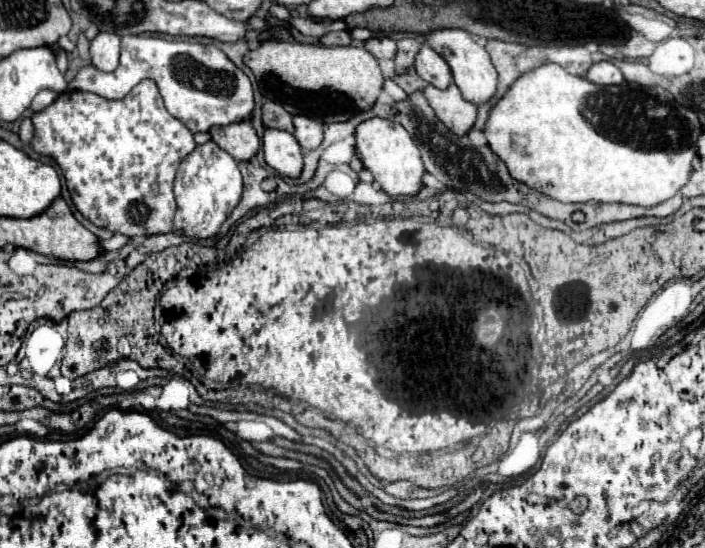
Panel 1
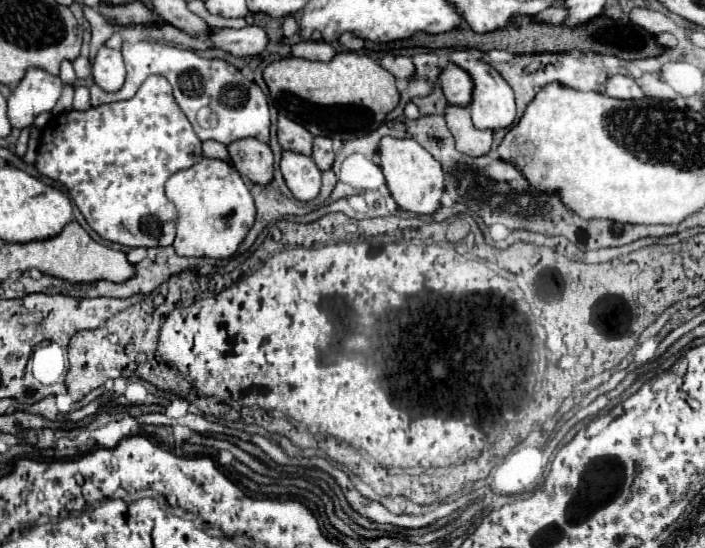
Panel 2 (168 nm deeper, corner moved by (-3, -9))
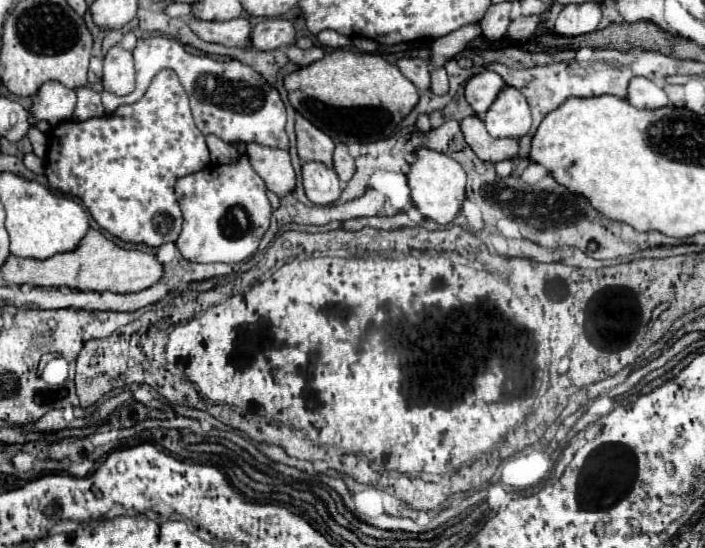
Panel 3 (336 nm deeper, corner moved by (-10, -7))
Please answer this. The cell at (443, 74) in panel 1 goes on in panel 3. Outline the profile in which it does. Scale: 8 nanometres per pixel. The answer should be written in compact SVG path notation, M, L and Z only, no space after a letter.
M484 70L476 76L472 76L466 84L466 100L474 108L478 116L484 116L486 110L492 106L496 96L506 88L506 82L502 76L498 76L492 70Z

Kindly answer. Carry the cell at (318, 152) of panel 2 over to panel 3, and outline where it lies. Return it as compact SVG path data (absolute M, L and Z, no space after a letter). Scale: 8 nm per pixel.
M336 144L336 150L334 150L334 170L336 170L336 174L340 176L342 182L348 182L354 176L354 172L356 172L354 158L348 154L348 148L344 144Z

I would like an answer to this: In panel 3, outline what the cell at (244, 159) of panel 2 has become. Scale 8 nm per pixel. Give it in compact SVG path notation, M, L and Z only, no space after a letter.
M248 144L246 150L252 168L266 182L266 188L278 198L288 196L296 186L296 172L290 164L290 154L280 148Z

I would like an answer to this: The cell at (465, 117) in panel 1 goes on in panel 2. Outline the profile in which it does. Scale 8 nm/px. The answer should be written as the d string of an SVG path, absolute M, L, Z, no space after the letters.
M447 106L445 120L459 152L483 156L491 150L491 130L475 130L467 106Z

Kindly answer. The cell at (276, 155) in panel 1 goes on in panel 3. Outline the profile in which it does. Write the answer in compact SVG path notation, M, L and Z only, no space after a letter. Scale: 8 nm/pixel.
M306 162L302 166L302 174L304 190L310 202L318 206L332 206L334 202L338 202L342 194L342 184L332 168L326 168L320 162Z

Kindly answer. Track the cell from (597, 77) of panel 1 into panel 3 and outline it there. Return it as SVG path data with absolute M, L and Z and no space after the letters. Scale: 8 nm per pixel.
M634 78L628 86L626 100L638 110L654 110L654 108L664 108L670 104L666 92L648 78Z

